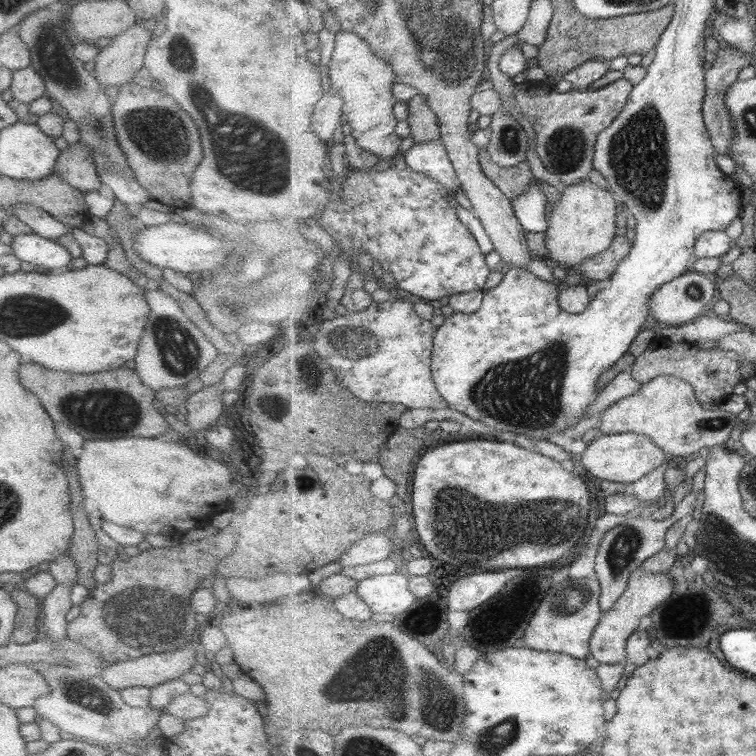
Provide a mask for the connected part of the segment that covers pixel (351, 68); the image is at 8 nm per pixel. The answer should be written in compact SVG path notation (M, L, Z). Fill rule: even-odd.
M340 31L337 36L337 48L334 59L326 71L329 92L335 96L344 98L345 115L348 123L353 127L353 135L356 137L358 144L369 151L374 151L379 158L391 159L393 161L401 150L405 138L397 133L400 120L396 118L396 104L399 99L395 96L395 86L398 78L395 69L384 58L376 55L370 43L360 35L351 31Z

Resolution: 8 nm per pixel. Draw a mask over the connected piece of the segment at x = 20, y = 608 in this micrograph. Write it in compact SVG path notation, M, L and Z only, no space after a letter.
M16 588L11 598L17 604L17 615L12 632L12 642L28 644L36 640L38 633L38 613L41 612L42 600L30 595L26 590Z

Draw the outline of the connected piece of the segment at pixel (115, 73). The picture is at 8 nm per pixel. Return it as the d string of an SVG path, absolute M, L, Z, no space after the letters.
M142 21L136 22L126 31L114 38L113 42L101 49L100 54L93 61L96 65L93 76L100 83L100 87L106 90L108 86L119 88L134 79L134 76L145 64L145 53L149 44L153 41L153 32L144 26Z

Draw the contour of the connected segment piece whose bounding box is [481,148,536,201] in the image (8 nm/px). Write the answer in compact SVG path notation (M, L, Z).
M483 148L481 149L481 162L486 175L513 201L520 198L524 191L535 184L536 176L528 160L512 168L502 167L490 156L489 149Z

